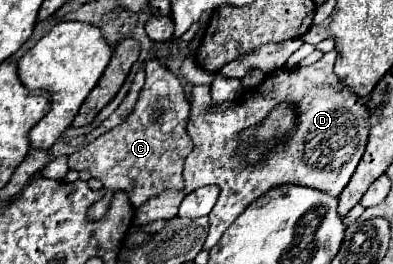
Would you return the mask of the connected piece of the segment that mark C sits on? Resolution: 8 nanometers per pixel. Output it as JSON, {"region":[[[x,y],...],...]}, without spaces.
{"region":[[[147,61],[145,65],[145,85],[139,99],[127,119],[113,127],[111,131],[99,135],[87,147],[69,155],[69,169],[87,169],[95,179],[99,179],[109,193],[133,185],[129,189],[129,199],[135,207],[141,207],[151,197],[175,189],[183,189],[183,161],[193,149],[193,141],[187,133],[189,119],[189,99],[183,91],[181,81],[159,61]]]}

